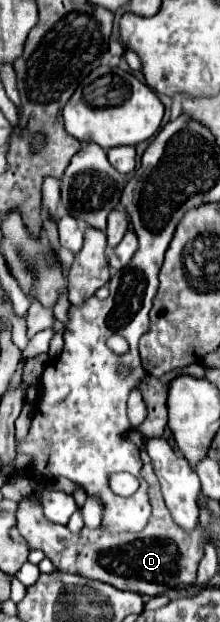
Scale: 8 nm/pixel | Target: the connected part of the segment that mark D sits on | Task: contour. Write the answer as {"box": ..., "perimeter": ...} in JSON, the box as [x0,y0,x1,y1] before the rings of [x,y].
{"box":[16,465,204,595],"perimeter":[[[152,465],[142,467],[142,477],[148,481],[150,501],[152,501],[152,517],[144,531],[140,533],[122,533],[110,535],[102,529],[82,529],[80,533],[70,533],[68,527],[50,523],[42,513],[42,503],[36,495],[26,495],[18,501],[16,509],[16,527],[20,535],[28,541],[30,549],[42,549],[46,557],[54,563],[58,571],[78,573],[88,579],[98,579],[118,589],[128,589],[140,595],[164,595],[172,591],[180,583],[192,583],[196,579],[198,563],[204,555],[202,549],[202,527],[198,525],[192,533],[184,533],[166,511],[162,503],[162,493],[158,487],[158,479],[152,471]]]}

